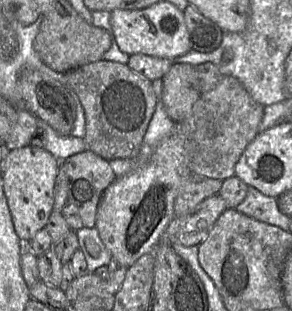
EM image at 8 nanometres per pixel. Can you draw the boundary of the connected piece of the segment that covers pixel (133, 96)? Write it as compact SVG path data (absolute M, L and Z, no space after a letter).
M99 60L79 66L65 72L64 75L65 85L75 93L84 109L84 141L87 150L108 161L137 156L156 106L156 95L152 89L151 81L135 73L126 64L106 60Z

